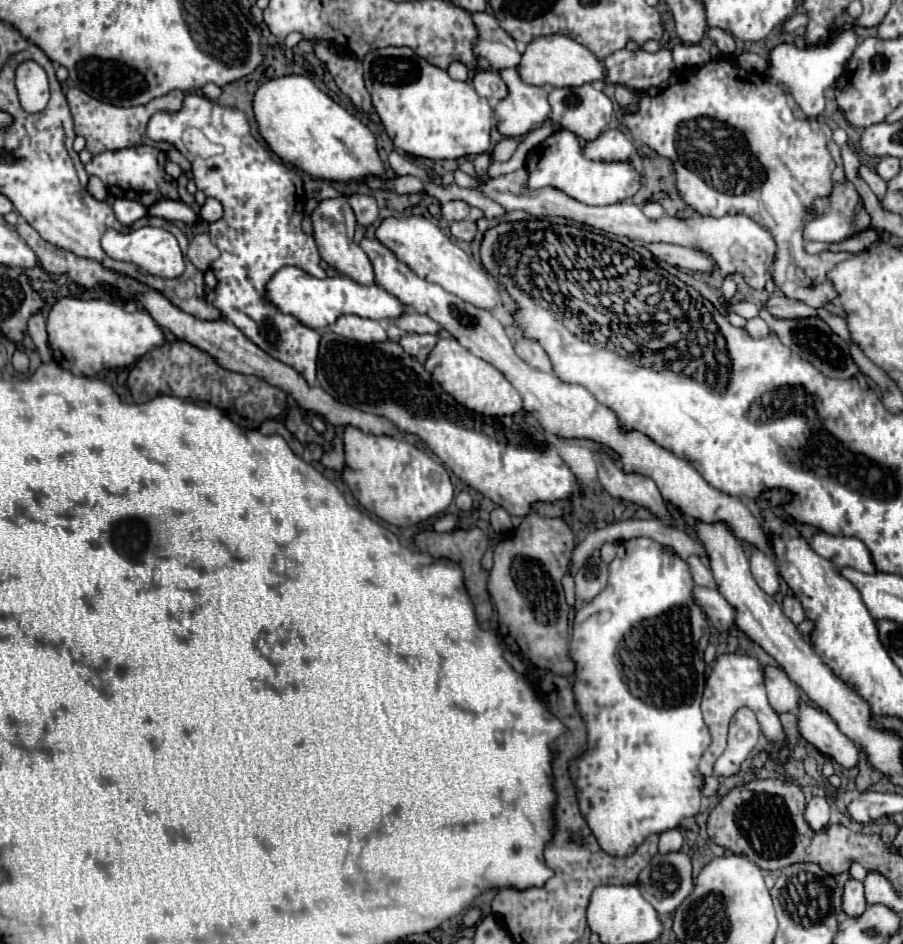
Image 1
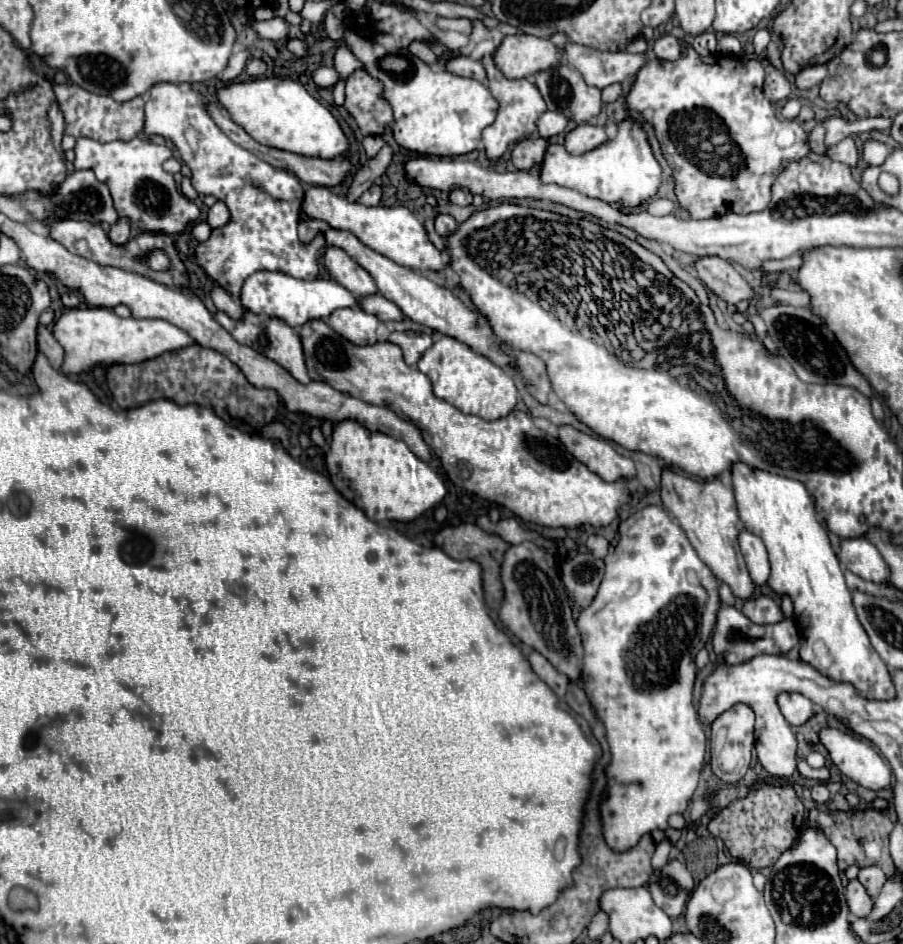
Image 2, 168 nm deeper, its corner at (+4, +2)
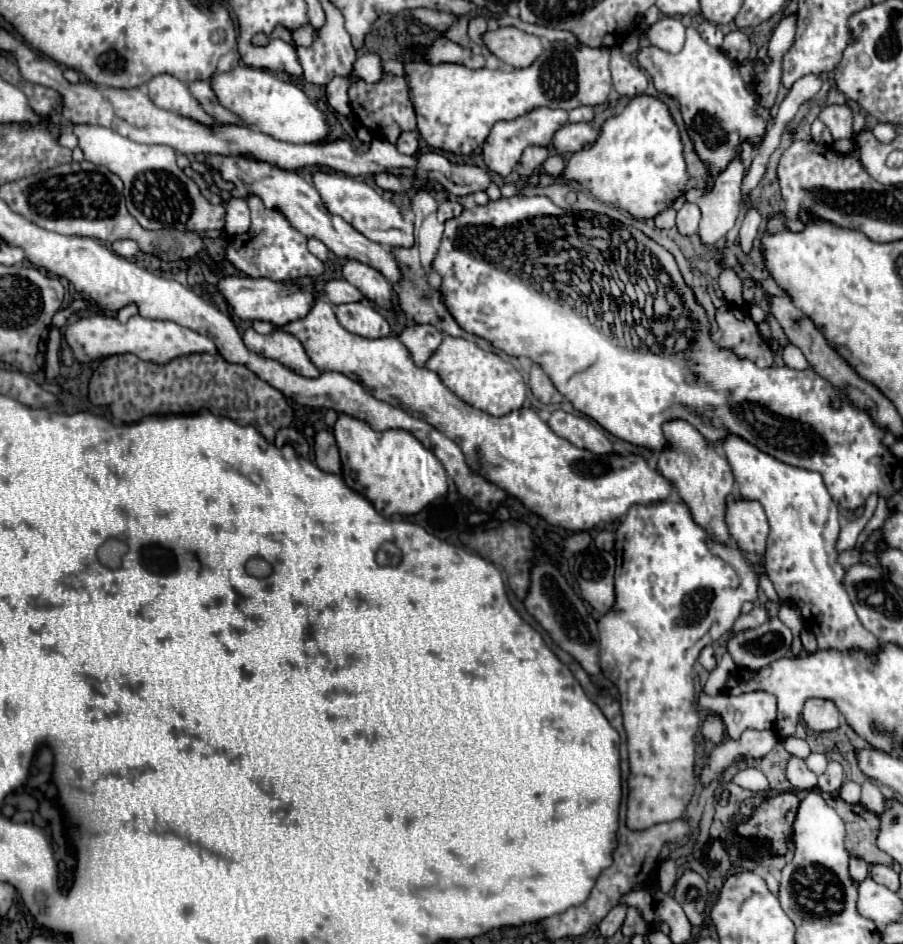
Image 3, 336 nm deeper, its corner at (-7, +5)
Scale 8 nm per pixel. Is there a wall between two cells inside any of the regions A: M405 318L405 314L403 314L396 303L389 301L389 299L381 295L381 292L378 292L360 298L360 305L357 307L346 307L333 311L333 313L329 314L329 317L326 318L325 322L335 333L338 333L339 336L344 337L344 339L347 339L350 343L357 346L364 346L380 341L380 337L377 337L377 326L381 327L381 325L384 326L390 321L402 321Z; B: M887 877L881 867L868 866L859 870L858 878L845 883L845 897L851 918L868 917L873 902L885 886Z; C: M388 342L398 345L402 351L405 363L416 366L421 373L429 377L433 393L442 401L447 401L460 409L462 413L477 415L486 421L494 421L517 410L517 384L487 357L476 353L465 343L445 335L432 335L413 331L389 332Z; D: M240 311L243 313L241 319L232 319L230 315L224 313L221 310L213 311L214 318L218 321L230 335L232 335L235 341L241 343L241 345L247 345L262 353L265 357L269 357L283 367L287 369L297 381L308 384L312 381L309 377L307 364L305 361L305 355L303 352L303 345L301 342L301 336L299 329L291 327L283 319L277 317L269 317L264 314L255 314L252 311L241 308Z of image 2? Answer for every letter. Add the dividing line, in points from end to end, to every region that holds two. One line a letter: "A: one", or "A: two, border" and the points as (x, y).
A: two, border (358, 306), (370, 312), (381, 324)
B: two, border (858, 878), (857, 880), (873, 900)
C: two, border (435, 335), (433, 342), (419, 357), (415, 363), (416, 365)
D: one

